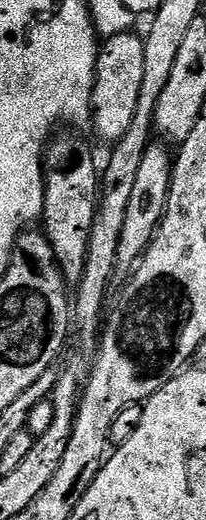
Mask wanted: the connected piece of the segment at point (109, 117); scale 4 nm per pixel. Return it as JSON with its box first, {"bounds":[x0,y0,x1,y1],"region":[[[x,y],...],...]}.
{"bounds":[91,31,144,143],"region":[[[130,31],[104,38],[97,50],[97,70],[93,84],[91,125],[108,143],[116,143],[127,135],[127,129],[135,119],[135,107],[139,107],[139,91],[143,88],[144,36]]]}

